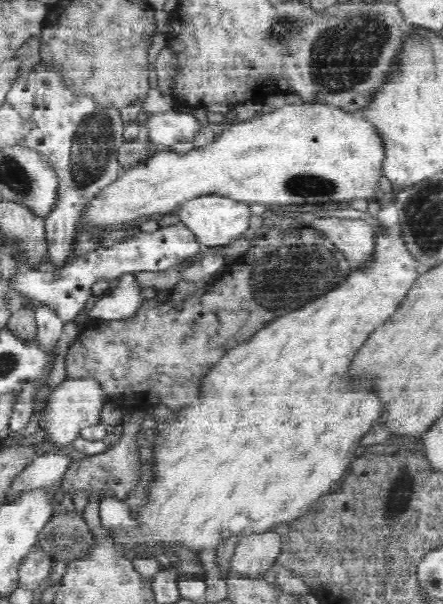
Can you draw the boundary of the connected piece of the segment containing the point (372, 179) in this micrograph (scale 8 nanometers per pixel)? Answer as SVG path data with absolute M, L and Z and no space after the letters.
M321 101L302 104L283 104L273 112L252 117L218 130L218 137L211 146L193 149L185 154L174 151L156 151L142 162L123 169L113 184L85 208L83 222L90 228L117 228L139 217L167 214L177 210L186 200L204 194L220 194L241 202L265 202L271 206L307 204L319 207L335 207L341 202L355 202L378 198L381 194L379 180L385 176L387 147L377 125L361 111L349 111L341 105Z

